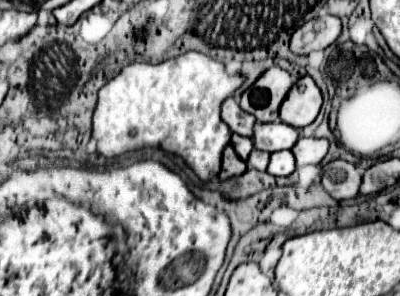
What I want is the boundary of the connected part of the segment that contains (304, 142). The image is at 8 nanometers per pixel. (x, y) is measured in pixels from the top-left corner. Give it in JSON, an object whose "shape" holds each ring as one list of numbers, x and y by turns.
{"shape":[[300,138,292,148,296,166,300,168,306,164,320,164,328,154,328,148,330,148,330,142,326,138]]}

